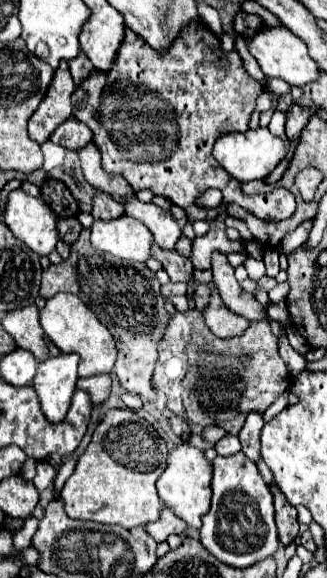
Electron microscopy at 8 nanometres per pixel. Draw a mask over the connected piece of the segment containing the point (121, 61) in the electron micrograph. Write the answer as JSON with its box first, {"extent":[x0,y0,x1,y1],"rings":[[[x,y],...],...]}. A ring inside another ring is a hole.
{"extent":[72,23,294,223],"rings":[[[198,23],[198,29],[186,29],[186,33],[182,33],[182,41],[178,41],[178,45],[170,49],[170,53],[154,53],[154,49],[150,49],[150,45],[142,41],[142,37],[126,29],[126,37],[114,57],[110,71],[90,73],[72,93],[72,105],[74,119],[86,123],[94,133],[94,145],[102,153],[102,167],[108,173],[122,175],[132,185],[134,193],[150,189],[154,195],[170,199],[174,205],[182,207],[188,213],[190,223],[198,219],[210,221],[218,217],[228,203],[238,203],[260,221],[278,223],[294,213],[294,195],[288,189],[274,189],[266,195],[246,197],[240,191],[240,183],[236,183],[212,157],[212,145],[218,137],[230,131],[248,129],[248,119],[256,107],[256,97],[260,93],[260,83],[244,71],[240,55],[236,51],[224,53],[220,49],[220,39],[202,23]],[[208,189],[222,191],[220,207],[208,209],[196,203],[196,199]]]}

